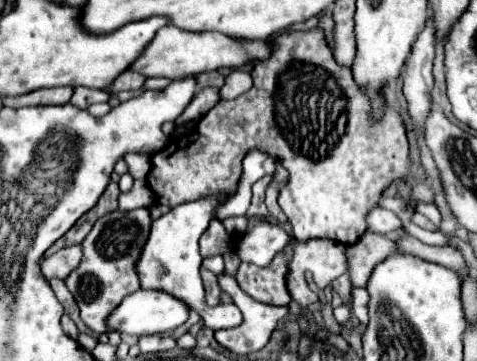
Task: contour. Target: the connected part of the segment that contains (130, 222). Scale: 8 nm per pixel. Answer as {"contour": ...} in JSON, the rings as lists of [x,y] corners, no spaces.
{"contour":[[[135,209],[135,211],[113,211],[101,217],[91,233],[85,237],[83,245],[83,259],[81,265],[65,279],[69,291],[73,293],[83,323],[95,333],[109,333],[107,317],[111,311],[123,301],[123,297],[141,289],[139,275],[135,271],[135,263],[141,257],[143,245],[149,239],[151,217],[149,209]]]}

